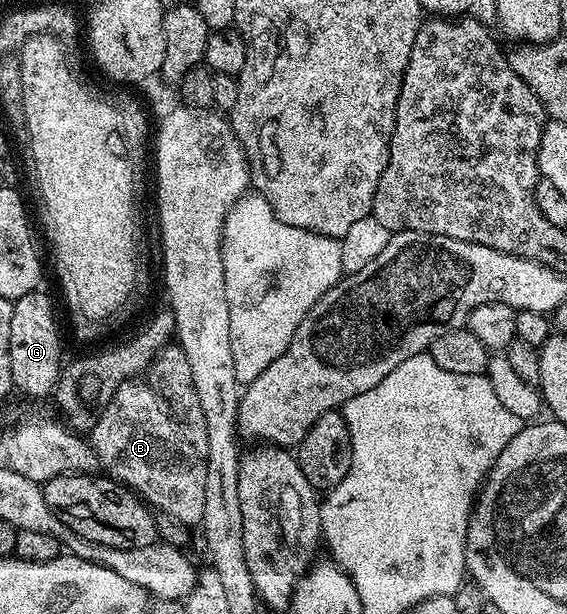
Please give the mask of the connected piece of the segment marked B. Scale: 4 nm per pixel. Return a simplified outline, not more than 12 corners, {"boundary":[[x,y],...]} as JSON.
{"boundary":[[148,384],[117,388],[93,448],[112,480],[200,526],[202,454]]}

